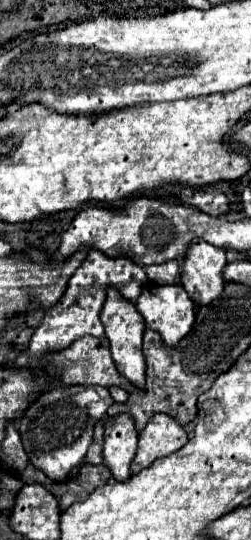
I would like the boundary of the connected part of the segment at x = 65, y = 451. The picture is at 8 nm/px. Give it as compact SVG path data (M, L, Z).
M56 381L50 383L50 389L44 391L28 407L28 411L16 421L30 463L40 471L44 471L48 479L66 481L68 473L84 461L86 451L92 443L94 425L112 403L114 401L106 387L98 387L98 385L68 387Z

